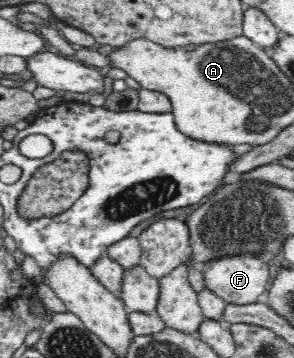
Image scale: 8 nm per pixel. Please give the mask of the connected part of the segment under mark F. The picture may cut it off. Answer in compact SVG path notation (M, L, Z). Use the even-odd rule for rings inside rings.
M239 253L239 255L227 255L209 259L201 266L204 273L204 283L215 295L224 299L226 303L235 305L247 305L257 302L257 297L264 296L268 291L269 264L258 253Z

